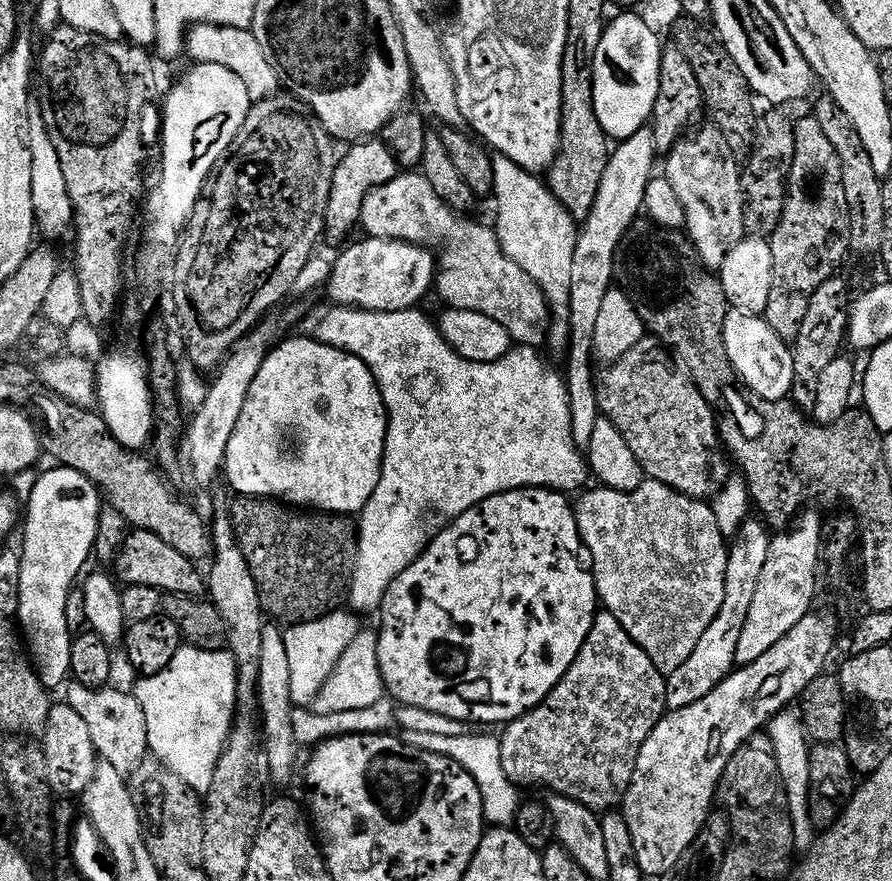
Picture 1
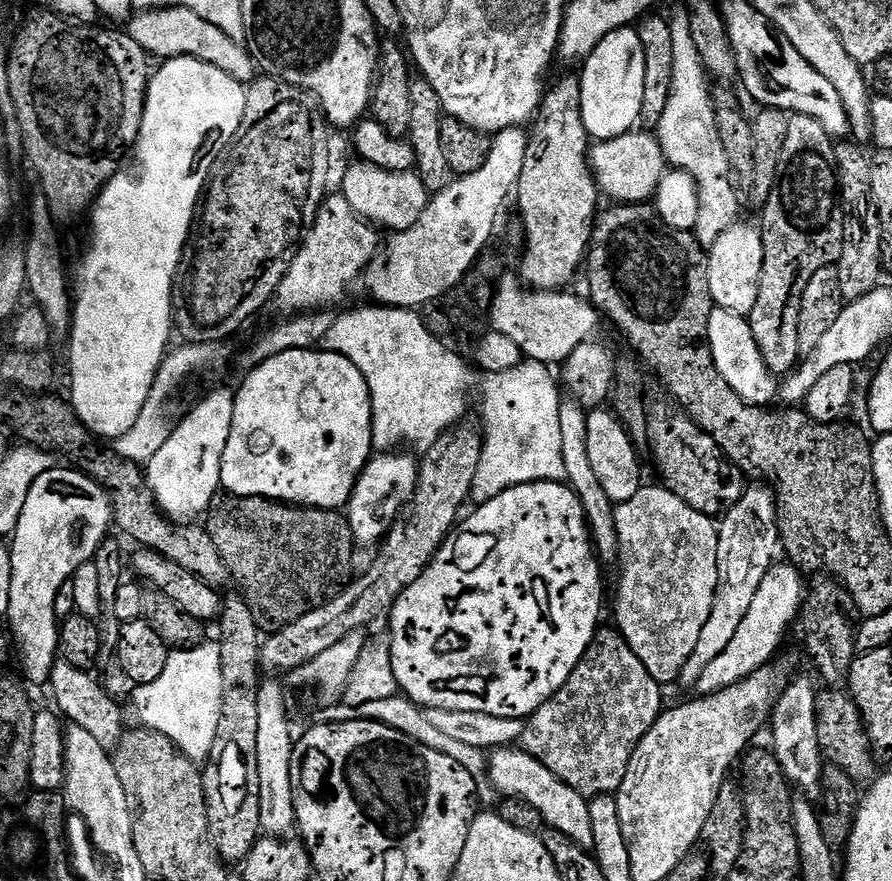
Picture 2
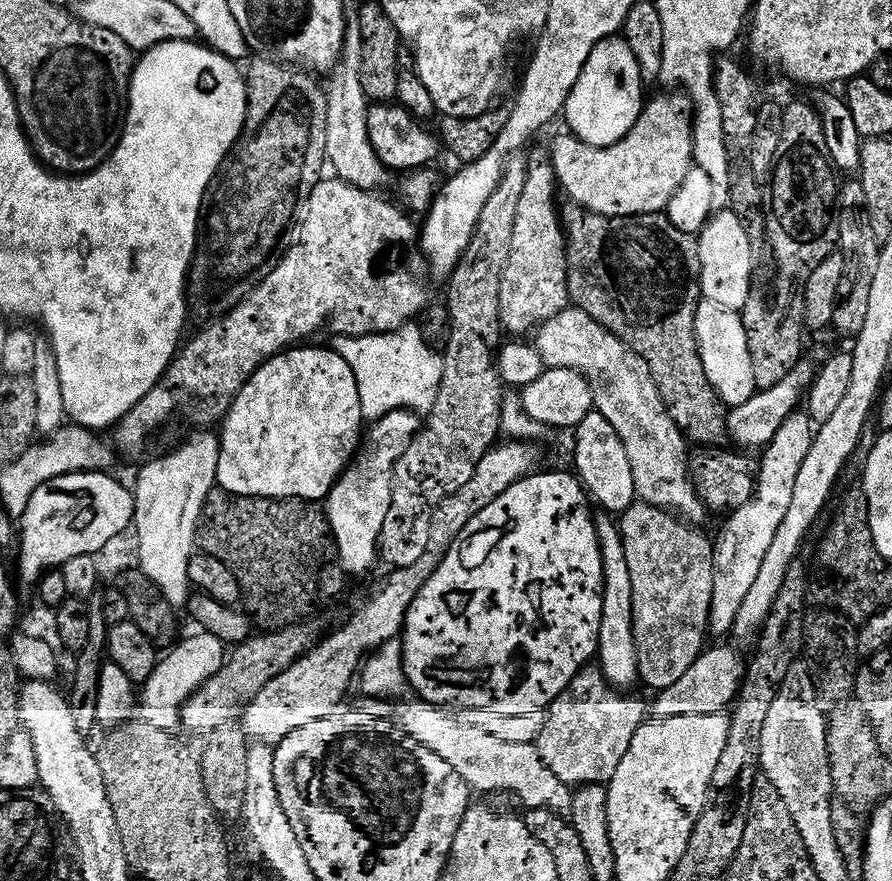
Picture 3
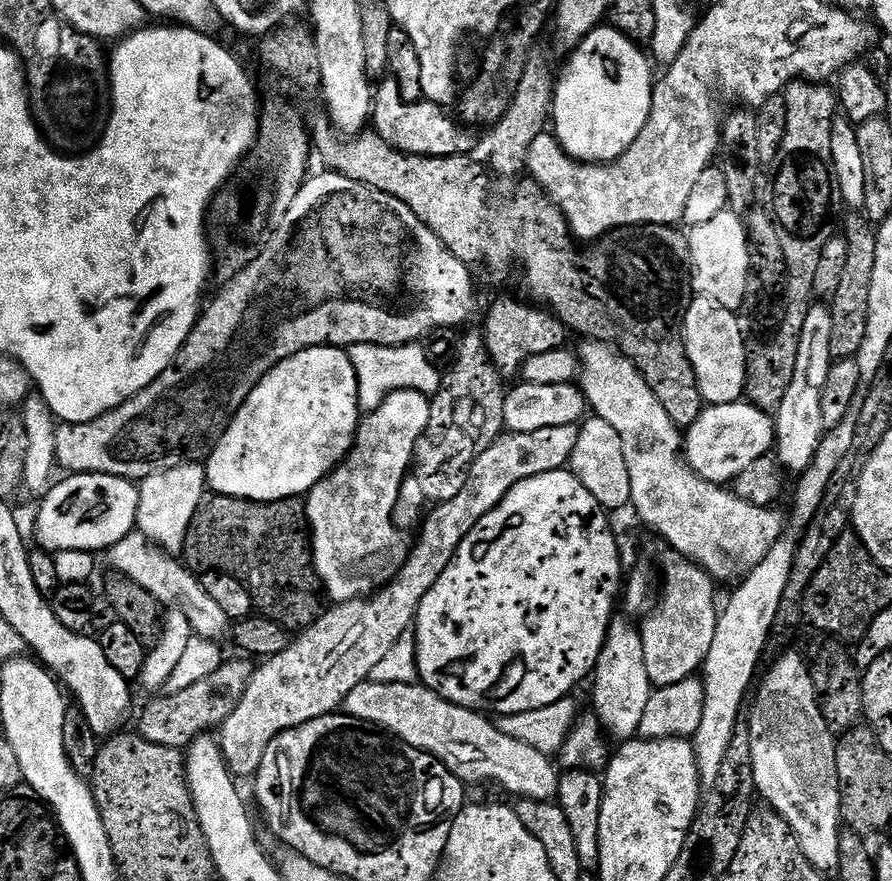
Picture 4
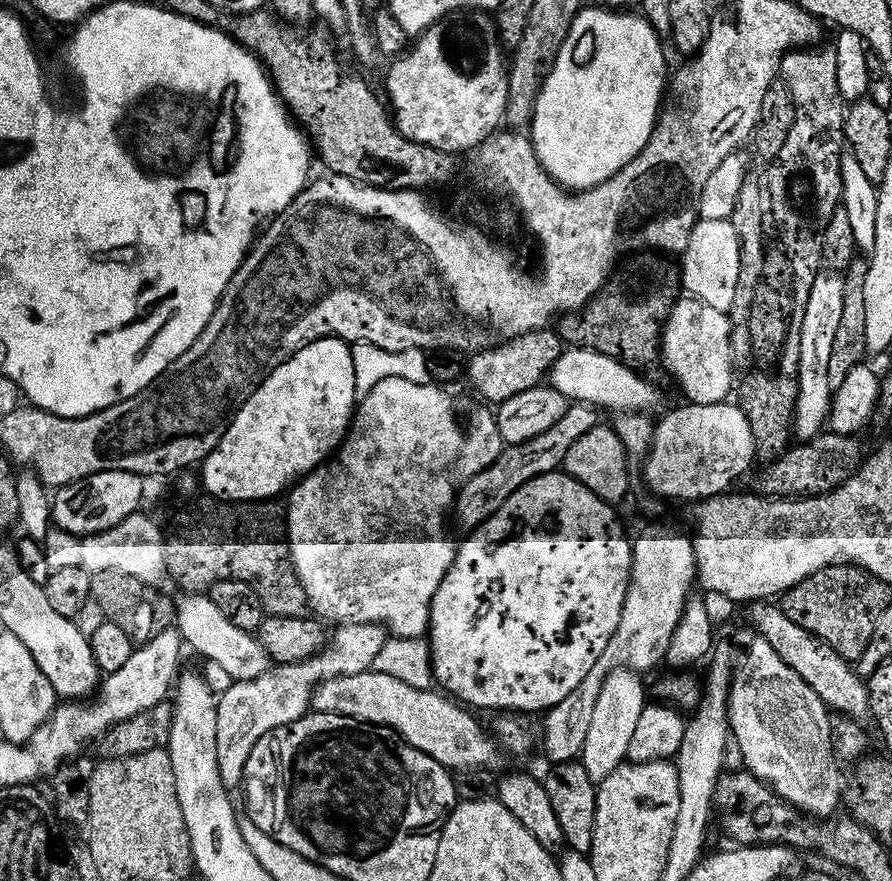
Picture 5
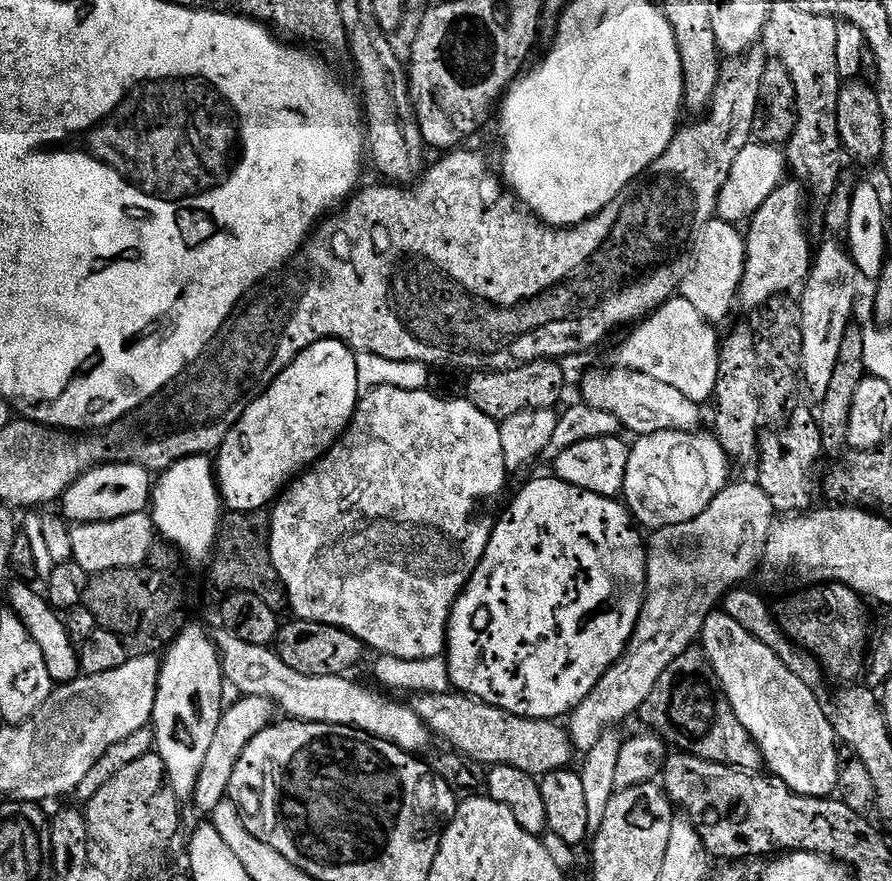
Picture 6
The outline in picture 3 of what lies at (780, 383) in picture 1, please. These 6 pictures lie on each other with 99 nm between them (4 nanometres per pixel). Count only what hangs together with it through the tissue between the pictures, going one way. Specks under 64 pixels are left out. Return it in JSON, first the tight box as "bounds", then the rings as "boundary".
{"bounds":[696,299,758,409],"boundary":[[[701,299],[696,311],[696,341],[700,347],[704,380],[714,386],[721,402],[729,409],[750,402],[758,389],[754,382],[754,362],[750,362],[743,315],[726,306],[718,306],[718,302]]]}

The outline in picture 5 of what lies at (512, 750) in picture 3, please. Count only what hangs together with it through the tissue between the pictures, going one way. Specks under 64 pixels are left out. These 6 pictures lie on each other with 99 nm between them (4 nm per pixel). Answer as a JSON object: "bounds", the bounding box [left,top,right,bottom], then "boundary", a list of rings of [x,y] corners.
{"bounds":[312,671,498,770],"boundary":[[[374,671],[327,680],[316,689],[312,708],[326,714],[349,716],[363,724],[390,728],[407,744],[422,750],[449,770],[491,769],[498,753],[495,739],[486,731],[485,725],[483,728],[472,717],[475,715],[467,707],[453,702],[439,691],[414,690],[414,686],[406,686],[396,678]]]}

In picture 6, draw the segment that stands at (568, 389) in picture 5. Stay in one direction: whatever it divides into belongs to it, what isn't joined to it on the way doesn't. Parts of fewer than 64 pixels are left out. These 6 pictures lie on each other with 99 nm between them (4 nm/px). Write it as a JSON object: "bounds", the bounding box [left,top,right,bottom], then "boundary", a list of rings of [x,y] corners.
{"bounds":[580,366,701,436],"boundary":[[[613,366],[609,372],[588,372],[580,384],[583,403],[591,408],[614,414],[620,420],[621,429],[632,431],[636,436],[645,436],[651,432],[662,430],[678,430],[687,432],[695,429],[700,420],[701,405],[696,404],[682,390],[674,390],[674,386],[666,386],[666,382],[658,382],[658,378],[650,378],[650,374],[632,372],[628,368]]]}

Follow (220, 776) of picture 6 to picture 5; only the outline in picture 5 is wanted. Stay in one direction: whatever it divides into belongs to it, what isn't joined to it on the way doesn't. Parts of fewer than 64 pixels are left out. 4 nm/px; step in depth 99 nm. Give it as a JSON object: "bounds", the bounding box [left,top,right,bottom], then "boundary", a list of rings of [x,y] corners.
{"bounds":[217,624,390,790],"boundary":[[[341,624],[331,633],[324,648],[314,658],[301,664],[281,664],[265,676],[250,682],[233,683],[217,703],[218,712],[218,764],[224,787],[235,790],[243,785],[245,768],[254,754],[254,746],[266,734],[282,726],[290,726],[309,715],[312,698],[317,688],[327,680],[343,676],[357,676],[372,671],[374,658],[378,658],[390,633],[382,624]]]}

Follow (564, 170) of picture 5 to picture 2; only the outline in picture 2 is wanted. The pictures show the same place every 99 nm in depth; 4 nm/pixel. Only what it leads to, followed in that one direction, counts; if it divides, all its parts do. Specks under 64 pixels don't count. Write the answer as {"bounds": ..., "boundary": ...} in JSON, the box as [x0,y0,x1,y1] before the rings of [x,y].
{"bounds":[579,26,646,141],"boundary":[[[629,26],[614,30],[583,61],[584,72],[579,73],[582,90],[582,122],[593,141],[613,140],[622,134],[633,131],[640,120],[642,110],[642,90],[646,90],[646,54],[640,41],[639,31]]]}

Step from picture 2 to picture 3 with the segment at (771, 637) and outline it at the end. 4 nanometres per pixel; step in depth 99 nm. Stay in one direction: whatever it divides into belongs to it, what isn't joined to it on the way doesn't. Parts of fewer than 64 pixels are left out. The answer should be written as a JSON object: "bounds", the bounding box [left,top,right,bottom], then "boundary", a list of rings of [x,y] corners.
{"bounds":[655,648,746,718],"boundary":[[[712,648],[701,652],[696,664],[674,682],[674,686],[663,689],[656,700],[655,715],[660,718],[678,718],[679,716],[705,716],[715,712],[724,712],[740,694],[744,682],[746,660],[732,648]]]}

